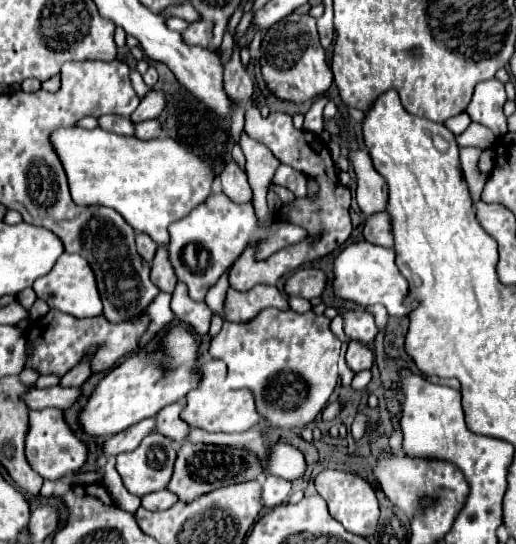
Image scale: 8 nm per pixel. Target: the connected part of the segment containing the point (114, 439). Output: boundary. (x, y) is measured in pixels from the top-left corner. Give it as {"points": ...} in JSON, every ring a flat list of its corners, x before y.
{"points":[[144,419,138,425,132,425,130,429,122,431,118,435,108,437,104,441,104,445,102,445,102,451,104,451,106,457,120,455,124,451,132,451,132,449,136,449,140,445,142,437,148,435,148,433,152,433,152,431,154,431,154,419]]}

